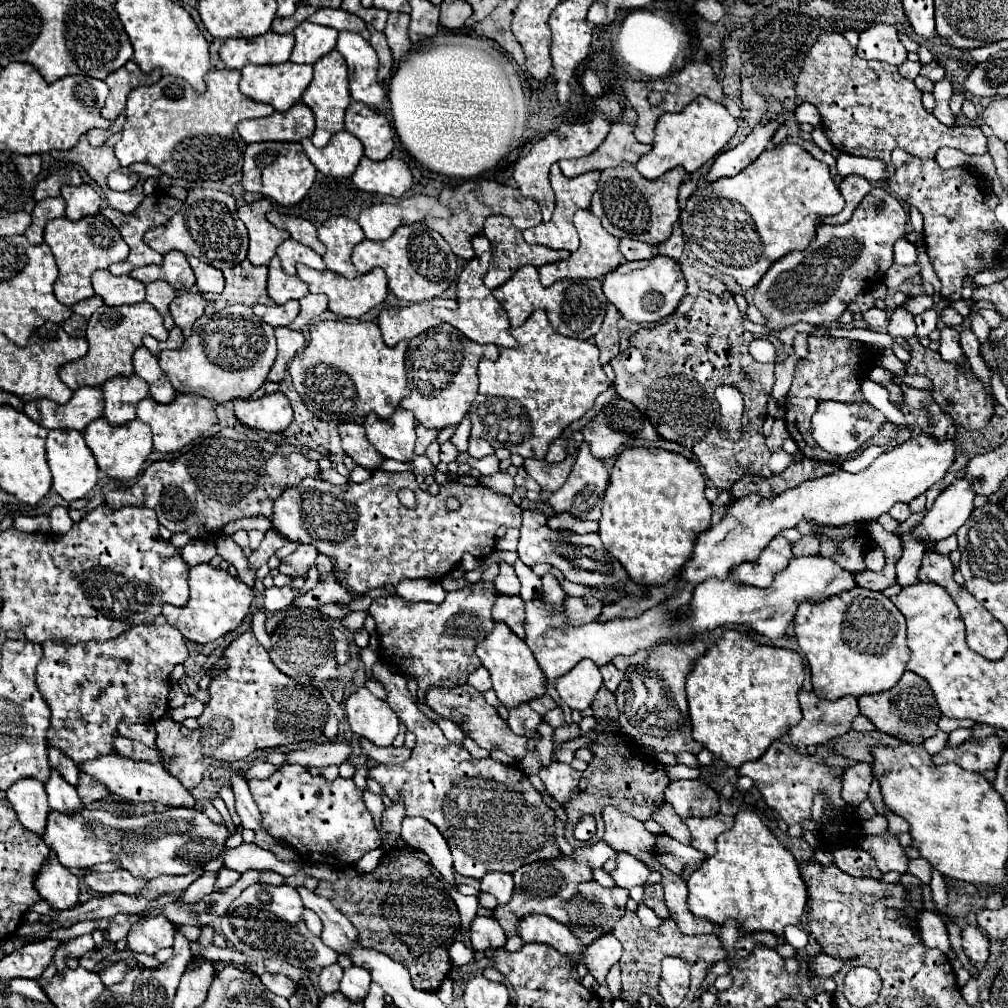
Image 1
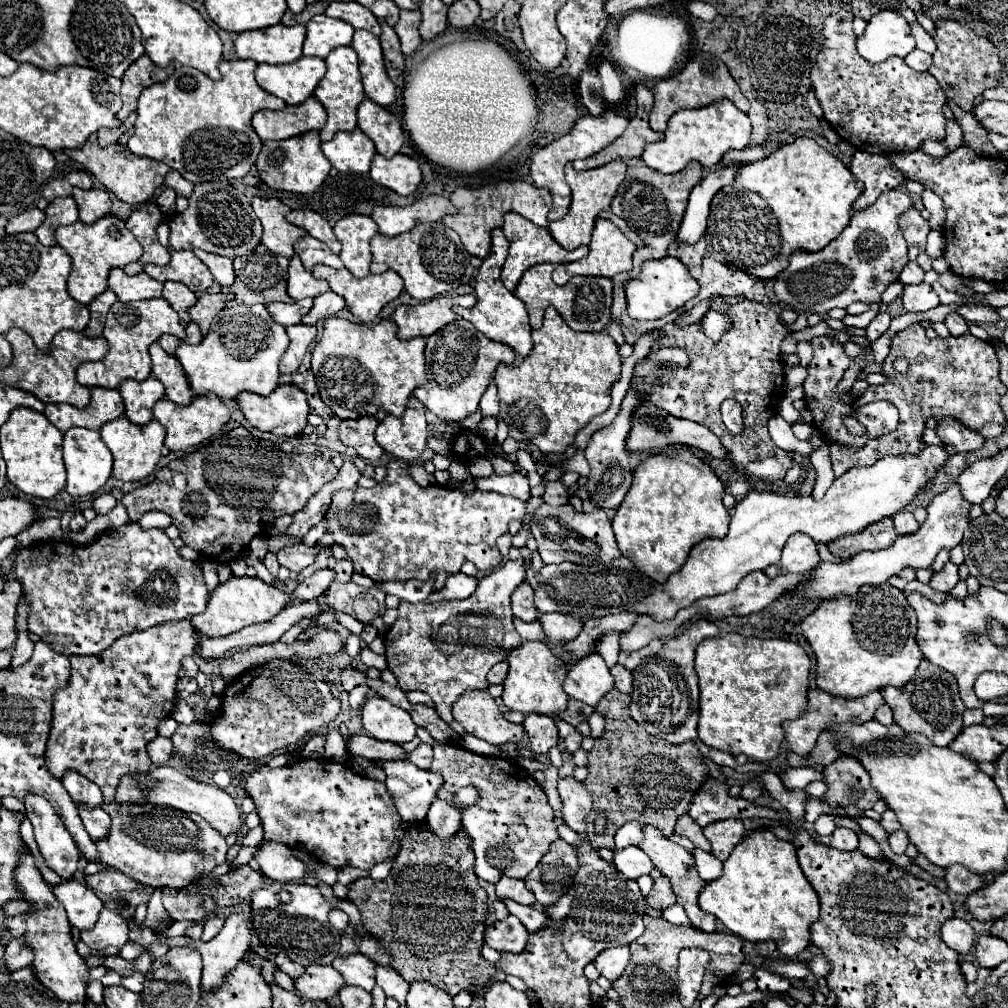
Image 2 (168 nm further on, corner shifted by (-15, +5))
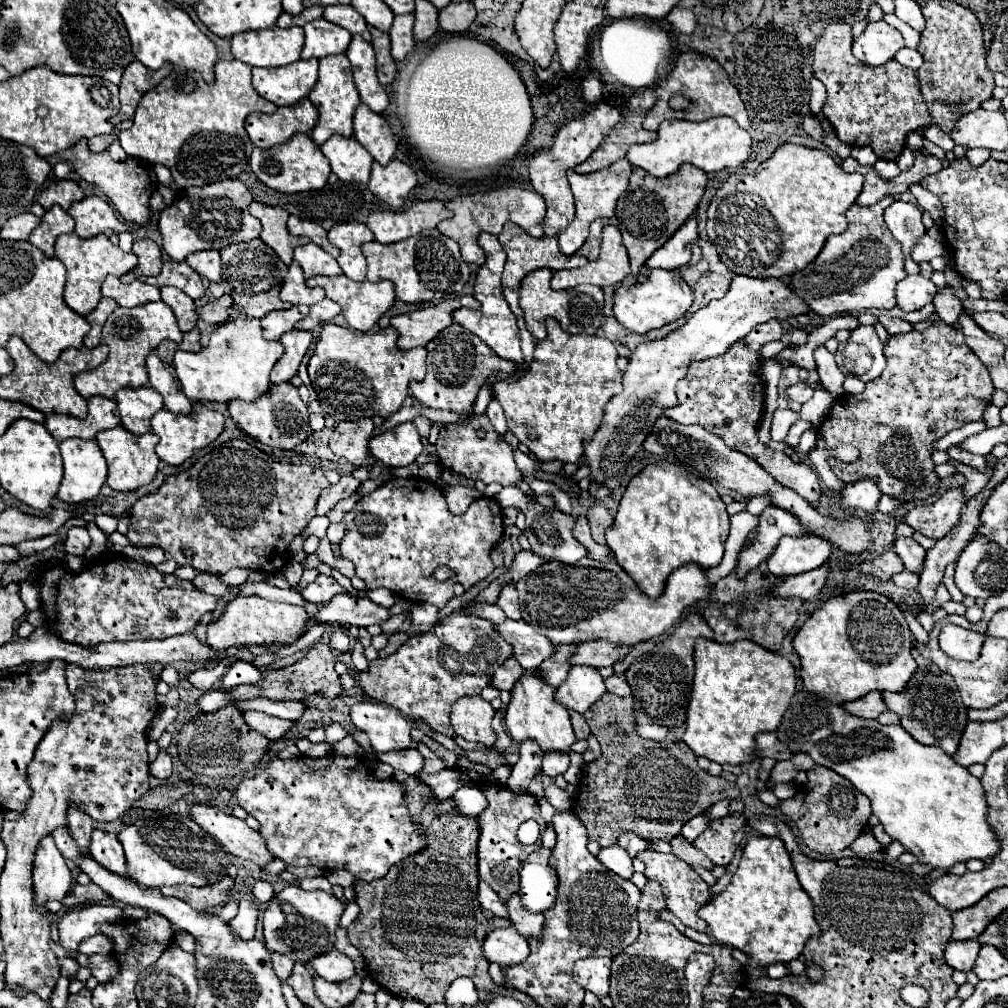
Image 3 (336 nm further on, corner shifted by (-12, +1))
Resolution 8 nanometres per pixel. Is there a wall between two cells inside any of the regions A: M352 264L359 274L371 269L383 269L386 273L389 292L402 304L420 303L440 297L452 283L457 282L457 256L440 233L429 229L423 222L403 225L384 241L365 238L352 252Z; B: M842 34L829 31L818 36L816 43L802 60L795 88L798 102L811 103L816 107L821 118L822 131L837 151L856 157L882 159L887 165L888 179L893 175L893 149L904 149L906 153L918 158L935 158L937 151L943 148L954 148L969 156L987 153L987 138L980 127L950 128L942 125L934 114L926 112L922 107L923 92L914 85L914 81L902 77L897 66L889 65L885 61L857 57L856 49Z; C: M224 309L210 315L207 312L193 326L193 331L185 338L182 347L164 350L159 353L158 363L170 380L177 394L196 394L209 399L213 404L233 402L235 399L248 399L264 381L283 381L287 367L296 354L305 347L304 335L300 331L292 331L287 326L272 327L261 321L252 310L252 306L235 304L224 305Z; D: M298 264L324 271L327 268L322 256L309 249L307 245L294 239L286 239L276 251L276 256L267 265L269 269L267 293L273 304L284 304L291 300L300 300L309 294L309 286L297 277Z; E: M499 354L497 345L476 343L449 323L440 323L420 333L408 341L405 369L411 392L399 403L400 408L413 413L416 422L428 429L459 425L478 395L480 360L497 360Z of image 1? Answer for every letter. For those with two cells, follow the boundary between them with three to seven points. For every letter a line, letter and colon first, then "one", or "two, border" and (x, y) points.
A: one
B: one
C: two, border (275, 327), (273, 330), (276, 341), (276, 356), (266, 375), (267, 379)
D: two, border (277, 255), (281, 268), (287, 274), (296, 275)
E: one

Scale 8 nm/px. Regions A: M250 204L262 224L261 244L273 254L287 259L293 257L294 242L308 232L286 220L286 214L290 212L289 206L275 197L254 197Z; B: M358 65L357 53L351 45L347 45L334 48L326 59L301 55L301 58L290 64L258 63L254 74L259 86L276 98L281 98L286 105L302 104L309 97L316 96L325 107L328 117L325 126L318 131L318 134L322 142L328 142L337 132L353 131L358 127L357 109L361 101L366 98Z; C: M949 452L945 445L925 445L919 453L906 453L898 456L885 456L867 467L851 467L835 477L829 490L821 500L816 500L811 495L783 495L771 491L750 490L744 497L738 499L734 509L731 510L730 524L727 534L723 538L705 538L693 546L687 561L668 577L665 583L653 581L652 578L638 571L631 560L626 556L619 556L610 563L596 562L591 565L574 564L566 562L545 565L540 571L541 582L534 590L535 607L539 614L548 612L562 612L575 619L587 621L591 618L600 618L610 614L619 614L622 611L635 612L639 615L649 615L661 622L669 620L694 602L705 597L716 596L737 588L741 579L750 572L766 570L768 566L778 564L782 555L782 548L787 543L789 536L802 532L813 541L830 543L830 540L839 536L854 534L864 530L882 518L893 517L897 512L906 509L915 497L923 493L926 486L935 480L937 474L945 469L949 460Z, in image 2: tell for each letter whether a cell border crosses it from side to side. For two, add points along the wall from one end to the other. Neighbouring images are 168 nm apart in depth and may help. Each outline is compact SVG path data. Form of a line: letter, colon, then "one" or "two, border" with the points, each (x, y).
A: one
B: two, border (326, 59), (325, 73), (314, 88), (314, 95)
C: one

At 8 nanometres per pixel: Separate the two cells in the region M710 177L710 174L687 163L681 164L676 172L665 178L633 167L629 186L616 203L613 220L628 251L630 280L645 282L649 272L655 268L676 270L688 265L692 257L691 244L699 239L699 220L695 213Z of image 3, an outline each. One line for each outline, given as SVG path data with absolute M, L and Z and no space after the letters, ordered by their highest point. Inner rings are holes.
M687 163L681 164L676 172L665 178L652 176L646 170L633 167L629 186L616 203L613 220L622 233L623 244L628 251L630 280L635 280L648 257L653 256L658 248L672 238L678 228L695 215L710 177L710 174Z
M696 215L676 230L672 238L658 248L653 256L648 257L648 261L644 263L641 272L633 280L635 283L645 282L649 272L655 268L664 270L676 270L681 266L688 265L688 261L692 257L691 244L696 243L699 239L699 220Z

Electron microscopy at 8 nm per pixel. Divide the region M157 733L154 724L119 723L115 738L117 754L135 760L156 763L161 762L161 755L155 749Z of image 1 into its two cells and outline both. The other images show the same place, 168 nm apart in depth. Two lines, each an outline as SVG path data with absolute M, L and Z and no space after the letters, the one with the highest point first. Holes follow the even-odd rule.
M119 723L118 734L132 741L155 748L157 733L154 724L125 724Z
M117 734L114 744L117 749L117 754L123 757L129 757L149 763L161 762L161 755L158 749L140 744L138 741L132 741Z

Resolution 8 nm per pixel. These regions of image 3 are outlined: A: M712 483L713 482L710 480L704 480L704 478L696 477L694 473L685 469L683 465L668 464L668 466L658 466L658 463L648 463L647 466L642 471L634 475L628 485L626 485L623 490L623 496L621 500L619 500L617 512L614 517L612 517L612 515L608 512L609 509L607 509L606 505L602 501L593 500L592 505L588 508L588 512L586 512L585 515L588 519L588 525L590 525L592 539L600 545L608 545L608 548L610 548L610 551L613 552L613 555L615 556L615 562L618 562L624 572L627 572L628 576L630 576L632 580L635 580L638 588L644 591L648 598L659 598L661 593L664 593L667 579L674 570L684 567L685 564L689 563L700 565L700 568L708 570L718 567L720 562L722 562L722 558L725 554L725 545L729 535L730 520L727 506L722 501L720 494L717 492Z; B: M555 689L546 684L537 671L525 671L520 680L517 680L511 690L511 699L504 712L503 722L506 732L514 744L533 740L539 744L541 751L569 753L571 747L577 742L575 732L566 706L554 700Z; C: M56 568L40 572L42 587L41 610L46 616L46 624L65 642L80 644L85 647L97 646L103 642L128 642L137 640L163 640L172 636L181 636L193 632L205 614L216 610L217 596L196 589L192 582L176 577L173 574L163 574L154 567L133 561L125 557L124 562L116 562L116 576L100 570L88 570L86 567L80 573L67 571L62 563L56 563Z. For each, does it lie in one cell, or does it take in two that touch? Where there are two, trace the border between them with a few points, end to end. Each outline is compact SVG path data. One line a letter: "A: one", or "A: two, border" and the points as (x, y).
A: two, border (613, 517), (611, 524), (604, 533), (607, 544)
B: one
C: one

